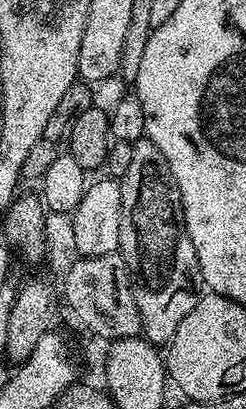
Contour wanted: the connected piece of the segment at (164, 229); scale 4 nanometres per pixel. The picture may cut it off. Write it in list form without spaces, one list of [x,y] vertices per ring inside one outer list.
[[[146,138],[132,145],[132,161],[119,182],[122,214],[118,226],[118,251],[128,267],[128,277],[132,279],[140,331],[151,344],[166,346],[174,338],[174,330],[178,330],[182,318],[194,310],[202,295],[200,267],[194,254],[194,242],[190,242],[190,234],[184,225],[180,192],[166,158],[162,158],[162,150]]]

